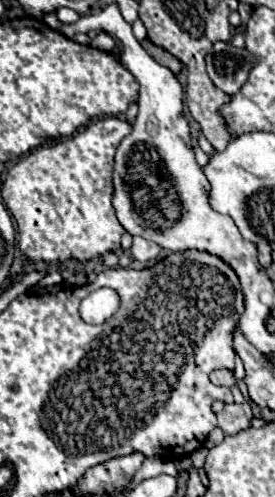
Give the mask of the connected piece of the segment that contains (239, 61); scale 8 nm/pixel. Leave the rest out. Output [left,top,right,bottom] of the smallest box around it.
[207,43,257,95]

